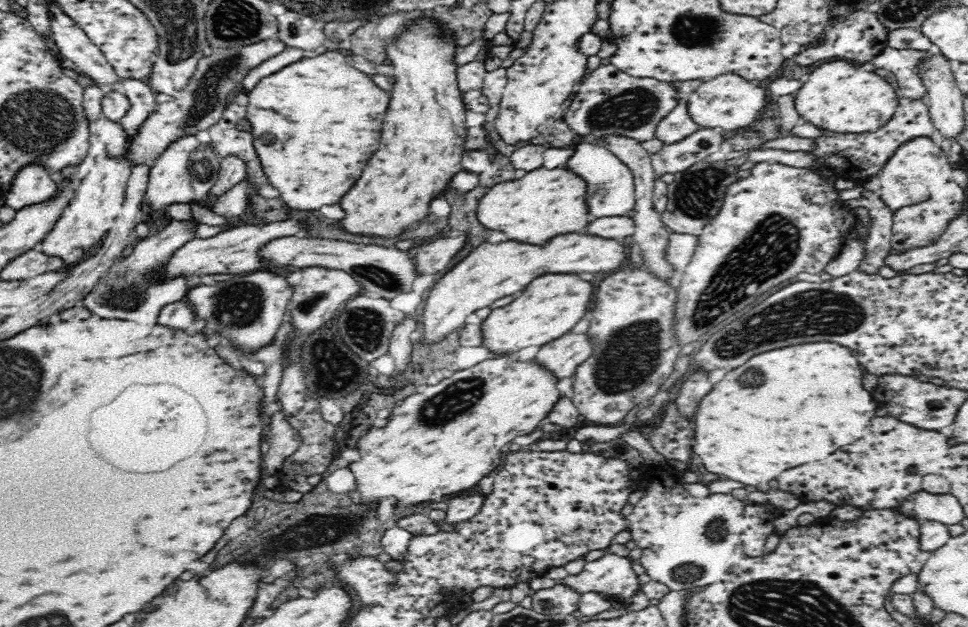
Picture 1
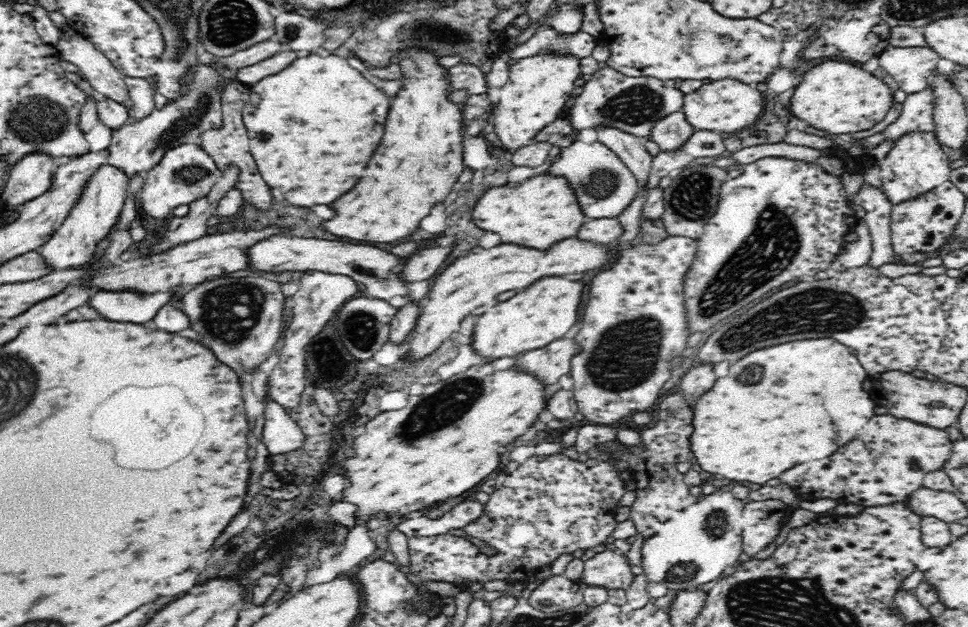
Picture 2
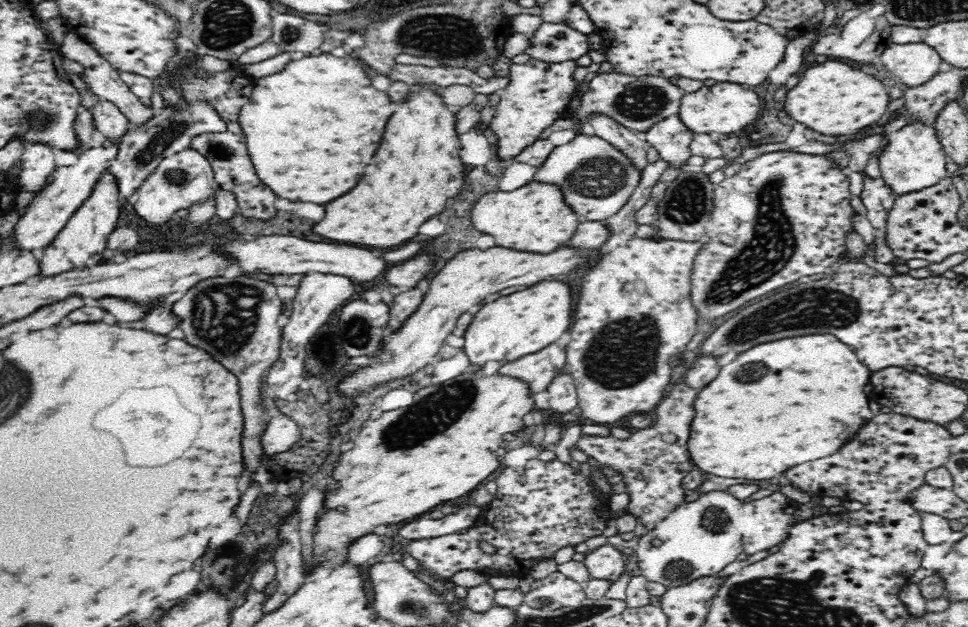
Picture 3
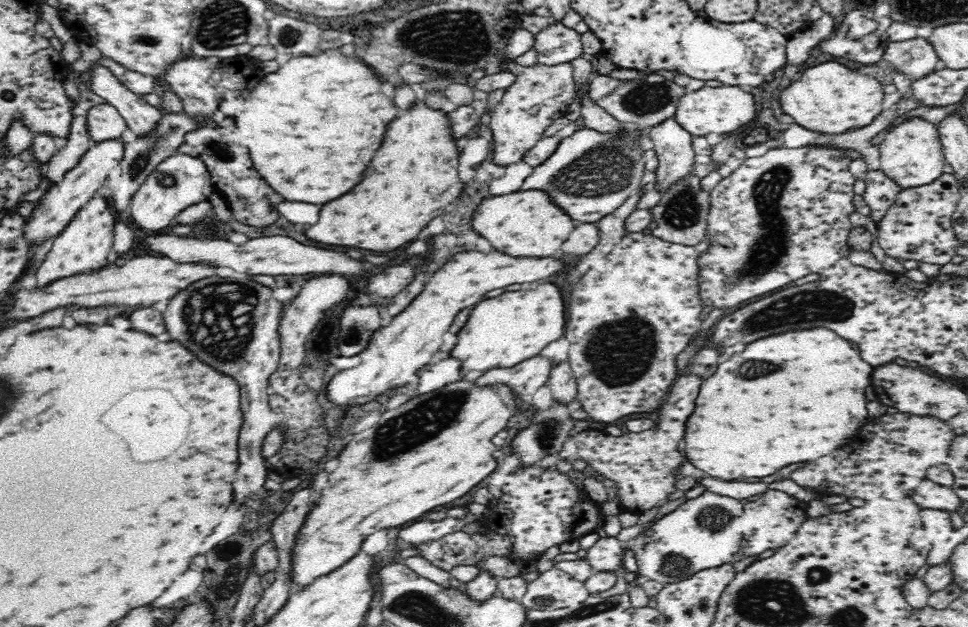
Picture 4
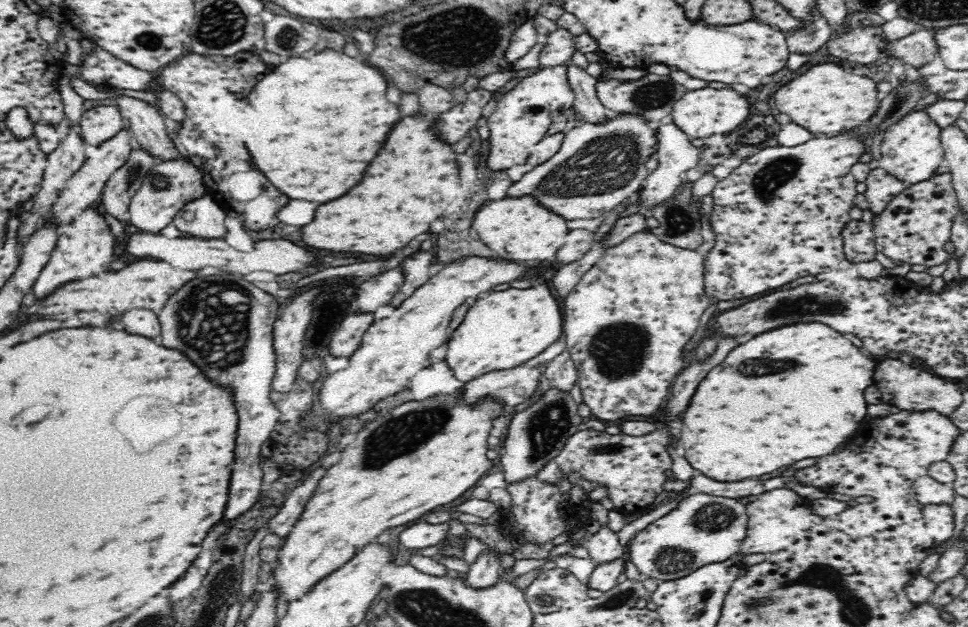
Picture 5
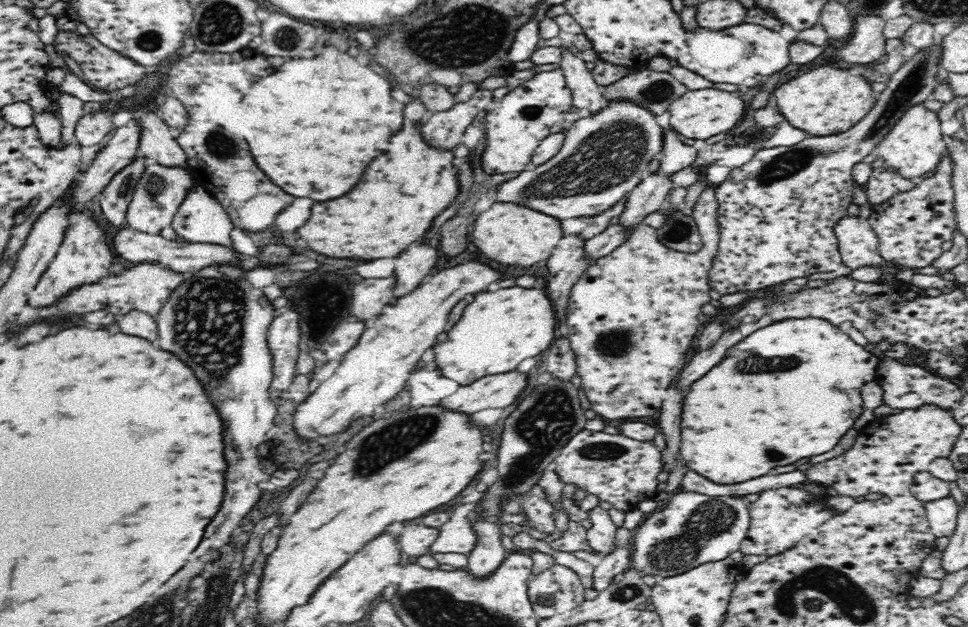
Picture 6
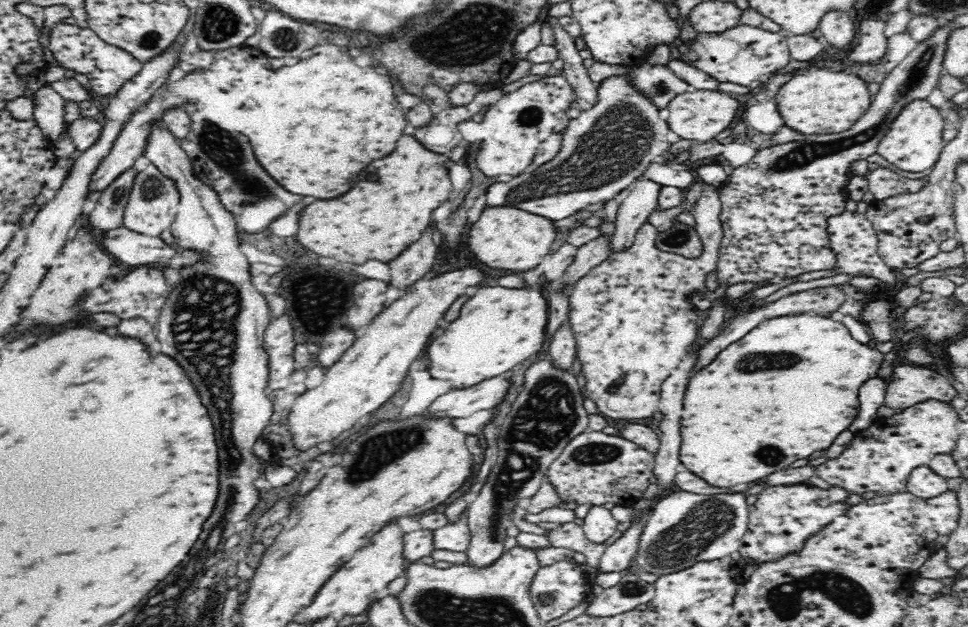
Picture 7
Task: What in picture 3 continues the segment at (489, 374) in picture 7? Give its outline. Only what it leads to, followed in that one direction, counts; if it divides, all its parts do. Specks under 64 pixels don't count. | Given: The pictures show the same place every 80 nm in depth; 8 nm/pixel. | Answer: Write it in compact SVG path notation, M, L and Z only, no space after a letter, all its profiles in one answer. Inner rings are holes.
M544 280L532 288L502 296L496 302L482 304L472 312L472 322L464 332L462 350L471 365L482 368L486 362L514 362L527 354L556 342L572 324L572 290L558 280Z

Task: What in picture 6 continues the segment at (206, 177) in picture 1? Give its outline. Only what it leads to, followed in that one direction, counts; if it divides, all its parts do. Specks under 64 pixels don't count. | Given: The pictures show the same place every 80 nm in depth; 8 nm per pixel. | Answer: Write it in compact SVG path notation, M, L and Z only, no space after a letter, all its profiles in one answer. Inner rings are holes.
M150 162L140 180L135 185L134 194L126 212L126 222L130 229L146 234L158 235L161 230L172 225L175 214L186 196L186 188L195 181L188 168L166 168Z

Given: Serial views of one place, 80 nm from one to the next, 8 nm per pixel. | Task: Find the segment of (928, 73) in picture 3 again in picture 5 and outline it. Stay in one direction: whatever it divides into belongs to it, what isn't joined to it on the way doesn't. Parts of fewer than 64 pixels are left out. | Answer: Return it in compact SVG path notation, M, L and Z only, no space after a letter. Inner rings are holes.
M923 26L923 29L914 30L904 38L891 41L887 52L894 54L896 58L902 58L907 68L916 69L932 62L937 48L935 29Z

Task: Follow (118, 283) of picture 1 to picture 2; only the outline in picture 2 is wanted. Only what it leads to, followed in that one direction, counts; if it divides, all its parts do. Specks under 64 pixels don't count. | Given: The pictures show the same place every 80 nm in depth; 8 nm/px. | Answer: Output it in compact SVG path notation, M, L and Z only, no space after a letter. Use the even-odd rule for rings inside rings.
M228 167L216 181L212 190L200 200L191 202L188 214L184 217L174 217L170 220L170 228L159 242L154 245L150 254L164 252L178 245L202 238L208 234L206 226L212 216L217 216L217 206L220 199L232 189L238 178L238 167ZM172 289L142 296L136 292L98 292L89 306L114 322L148 322L174 296Z

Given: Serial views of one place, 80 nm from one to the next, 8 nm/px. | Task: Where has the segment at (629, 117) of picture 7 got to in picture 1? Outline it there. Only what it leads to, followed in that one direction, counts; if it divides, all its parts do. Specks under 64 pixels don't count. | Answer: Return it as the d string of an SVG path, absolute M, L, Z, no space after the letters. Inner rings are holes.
M582 141L574 146L574 153L563 165L586 181L586 207L592 216L623 217L635 207L635 178L630 168L622 163L604 144Z

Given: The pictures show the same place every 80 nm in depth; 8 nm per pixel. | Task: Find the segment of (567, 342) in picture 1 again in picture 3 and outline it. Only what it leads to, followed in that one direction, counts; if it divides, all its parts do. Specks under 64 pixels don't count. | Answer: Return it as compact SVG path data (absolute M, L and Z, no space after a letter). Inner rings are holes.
M552 343L534 354L527 354L514 362L504 363L496 374L526 383L532 396L538 392L546 393L552 378L563 369L567 369L566 351Z

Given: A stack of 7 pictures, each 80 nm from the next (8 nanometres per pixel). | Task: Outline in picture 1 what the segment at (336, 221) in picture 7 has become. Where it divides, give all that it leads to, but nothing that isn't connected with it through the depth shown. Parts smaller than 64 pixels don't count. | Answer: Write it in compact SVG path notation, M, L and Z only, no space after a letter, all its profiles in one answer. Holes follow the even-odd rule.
M418 19L409 26L386 48L396 68L396 84L384 116L382 142L366 164L362 178L340 202L340 208L346 212L340 226L350 234L400 236L428 214L430 202L446 190L452 176L464 171L460 158L466 152L468 106L462 102L456 81L457 65L452 61L456 43L442 37L434 21Z

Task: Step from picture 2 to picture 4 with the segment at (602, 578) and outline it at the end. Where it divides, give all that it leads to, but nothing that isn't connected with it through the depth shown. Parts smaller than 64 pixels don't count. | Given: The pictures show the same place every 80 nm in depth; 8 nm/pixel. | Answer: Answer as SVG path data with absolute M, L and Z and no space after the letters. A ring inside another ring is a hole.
M604 536L588 548L586 560L593 572L622 569L625 545L616 536Z

